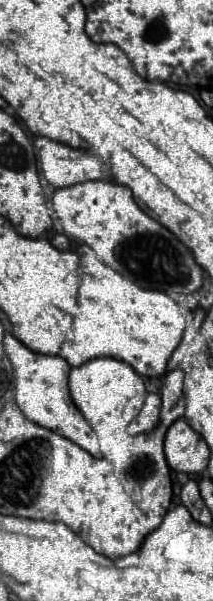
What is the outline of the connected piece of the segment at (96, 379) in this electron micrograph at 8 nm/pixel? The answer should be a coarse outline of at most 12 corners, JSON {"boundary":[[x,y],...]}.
{"boundary":[[111,357],[71,369],[75,405],[99,437],[123,433],[147,397]]}

